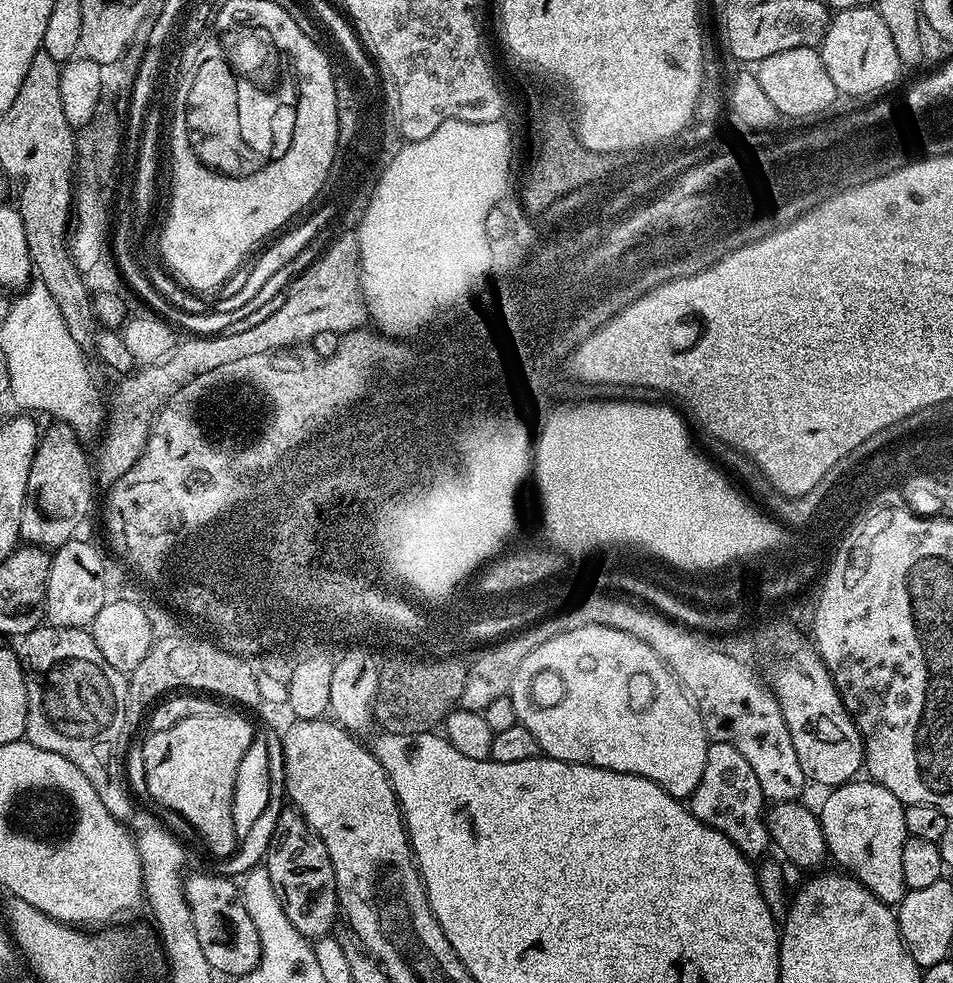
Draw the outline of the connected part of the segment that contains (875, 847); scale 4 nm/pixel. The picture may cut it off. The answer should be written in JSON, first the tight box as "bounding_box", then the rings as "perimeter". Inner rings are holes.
{"bounding_box":[818,778,909,906],"perimeter":[[[857,778],[829,792],[832,793],[824,805],[818,808],[829,857],[836,859],[847,875],[862,882],[878,900],[889,906],[899,905],[909,891],[902,875],[902,846],[909,837],[904,817],[906,805],[871,778]]]}

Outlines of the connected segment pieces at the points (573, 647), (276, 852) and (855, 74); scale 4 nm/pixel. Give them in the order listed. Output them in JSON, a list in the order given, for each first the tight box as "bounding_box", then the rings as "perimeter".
[{"bounding_box":[510,626,709,802],"perimeter":[[[578,626],[578,630],[566,630],[566,634],[554,634],[554,638],[546,638],[546,642],[539,644],[526,658],[522,658],[522,666],[516,668],[514,682],[510,693],[514,702],[517,721],[538,738],[538,746],[541,753],[549,760],[565,760],[571,764],[589,764],[615,772],[625,772],[641,776],[647,780],[653,780],[666,794],[681,802],[687,801],[694,794],[698,782],[702,782],[702,770],[706,770],[706,750],[709,746],[709,738],[702,726],[700,711],[696,709],[691,698],[682,690],[682,686],[674,678],[672,671],[665,666],[662,658],[646,646],[634,634],[626,634],[622,630],[614,630],[610,626]]]},{"bounding_box":[266,806,338,942],"perimeter":[[[291,806],[283,809],[274,826],[266,867],[270,882],[274,882],[274,894],[278,894],[278,902],[282,902],[282,910],[286,910],[286,918],[290,918],[294,930],[298,930],[298,934],[302,934],[309,942],[329,935],[333,931],[336,916],[338,920],[334,866],[326,854],[322,838],[314,834],[302,814]]]},{"bounding_box":[818,7,902,96],"perimeter":[[[875,7],[841,8],[828,21],[824,39],[818,45],[826,74],[834,78],[837,93],[848,96],[868,96],[888,88],[900,76],[902,65],[898,50],[894,50],[894,40],[886,22],[877,14]]]}]

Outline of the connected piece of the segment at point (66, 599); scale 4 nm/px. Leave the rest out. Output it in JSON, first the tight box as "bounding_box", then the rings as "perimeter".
{"bounding_box":[44,538,110,629],"perimeter":[[[73,538],[51,553],[50,574],[46,578],[44,615],[53,628],[87,629],[98,618],[98,610],[110,599],[104,556],[88,540]]]}

